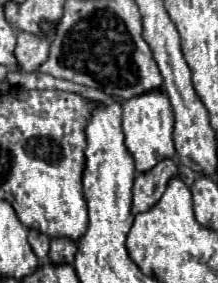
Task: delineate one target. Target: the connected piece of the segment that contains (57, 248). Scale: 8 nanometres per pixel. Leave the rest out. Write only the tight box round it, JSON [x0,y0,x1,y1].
[47,237,77,263]

